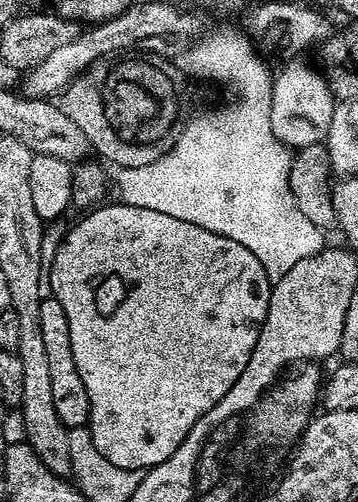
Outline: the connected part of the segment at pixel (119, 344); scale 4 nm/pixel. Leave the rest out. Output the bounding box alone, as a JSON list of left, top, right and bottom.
[48,202,272,470]

